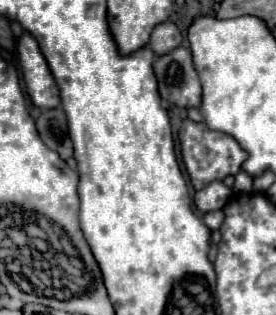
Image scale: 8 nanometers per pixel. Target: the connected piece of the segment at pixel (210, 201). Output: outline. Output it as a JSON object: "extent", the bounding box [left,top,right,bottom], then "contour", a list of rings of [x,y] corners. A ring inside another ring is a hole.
{"extent":[195,180,233,214],"contour":[[[215,180],[195,194],[195,206],[203,214],[211,212],[211,210],[221,210],[227,204],[227,200],[231,198],[231,194],[233,194],[233,190],[229,190],[223,182]]]}

